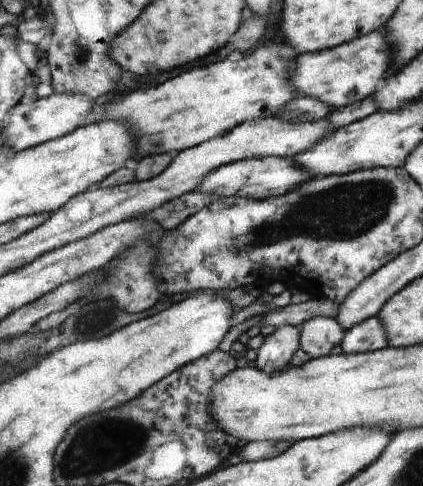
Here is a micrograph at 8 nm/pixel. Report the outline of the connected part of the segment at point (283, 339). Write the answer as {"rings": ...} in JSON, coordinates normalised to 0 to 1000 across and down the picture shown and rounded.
{"rings":[[[667,671],[626,695],[610,716],[600,751],[615,763],[645,770],[667,763],[688,747],[693,730],[707,714],[709,673]]]}

